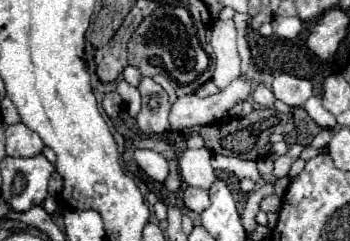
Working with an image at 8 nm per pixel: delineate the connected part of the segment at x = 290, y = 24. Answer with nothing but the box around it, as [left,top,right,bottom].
[272,16,302,40]

